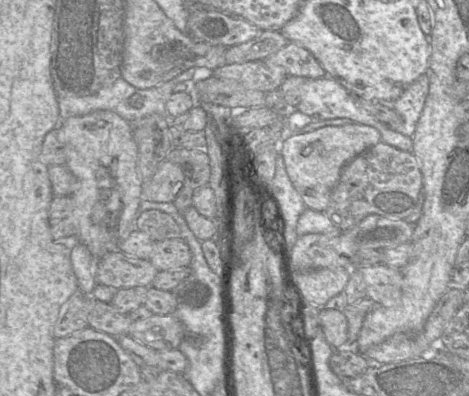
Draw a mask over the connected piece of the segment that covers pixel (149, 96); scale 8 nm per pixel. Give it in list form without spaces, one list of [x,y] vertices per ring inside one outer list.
[[[195,67],[189,68],[173,79],[148,89],[138,89],[120,77],[110,86],[102,88],[98,92],[88,96],[58,96],[60,120],[63,121],[72,116],[84,116],[98,110],[115,112],[127,122],[141,119],[150,114],[159,114],[163,117],[168,117],[166,103],[173,93],[173,88],[181,82],[190,80],[194,73]]]

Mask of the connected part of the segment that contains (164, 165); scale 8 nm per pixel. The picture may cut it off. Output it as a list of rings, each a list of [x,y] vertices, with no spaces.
[[[164,159],[147,183],[142,183],[143,198],[158,203],[173,202],[183,187],[182,168]]]

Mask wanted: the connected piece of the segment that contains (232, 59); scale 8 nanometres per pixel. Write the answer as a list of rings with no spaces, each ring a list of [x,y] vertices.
[[[260,31],[258,36],[247,42],[228,47],[225,52],[226,64],[264,60],[285,47],[289,41],[280,31]]]

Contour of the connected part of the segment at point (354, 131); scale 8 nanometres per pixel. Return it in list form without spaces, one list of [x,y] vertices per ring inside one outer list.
[[[352,123],[343,126],[325,126],[309,133],[290,136],[279,143],[278,152],[281,153],[288,176],[306,207],[325,212],[343,167],[380,141],[381,135],[377,129]]]

